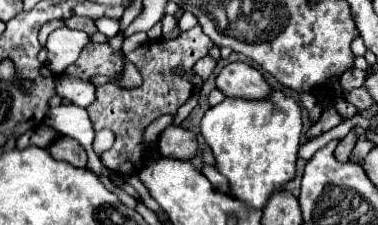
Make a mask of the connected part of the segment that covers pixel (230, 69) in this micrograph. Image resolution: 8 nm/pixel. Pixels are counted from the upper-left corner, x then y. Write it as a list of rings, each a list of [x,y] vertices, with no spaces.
[[[246,62],[226,64],[216,78],[216,86],[230,98],[266,100],[272,94],[272,88],[262,72]]]

